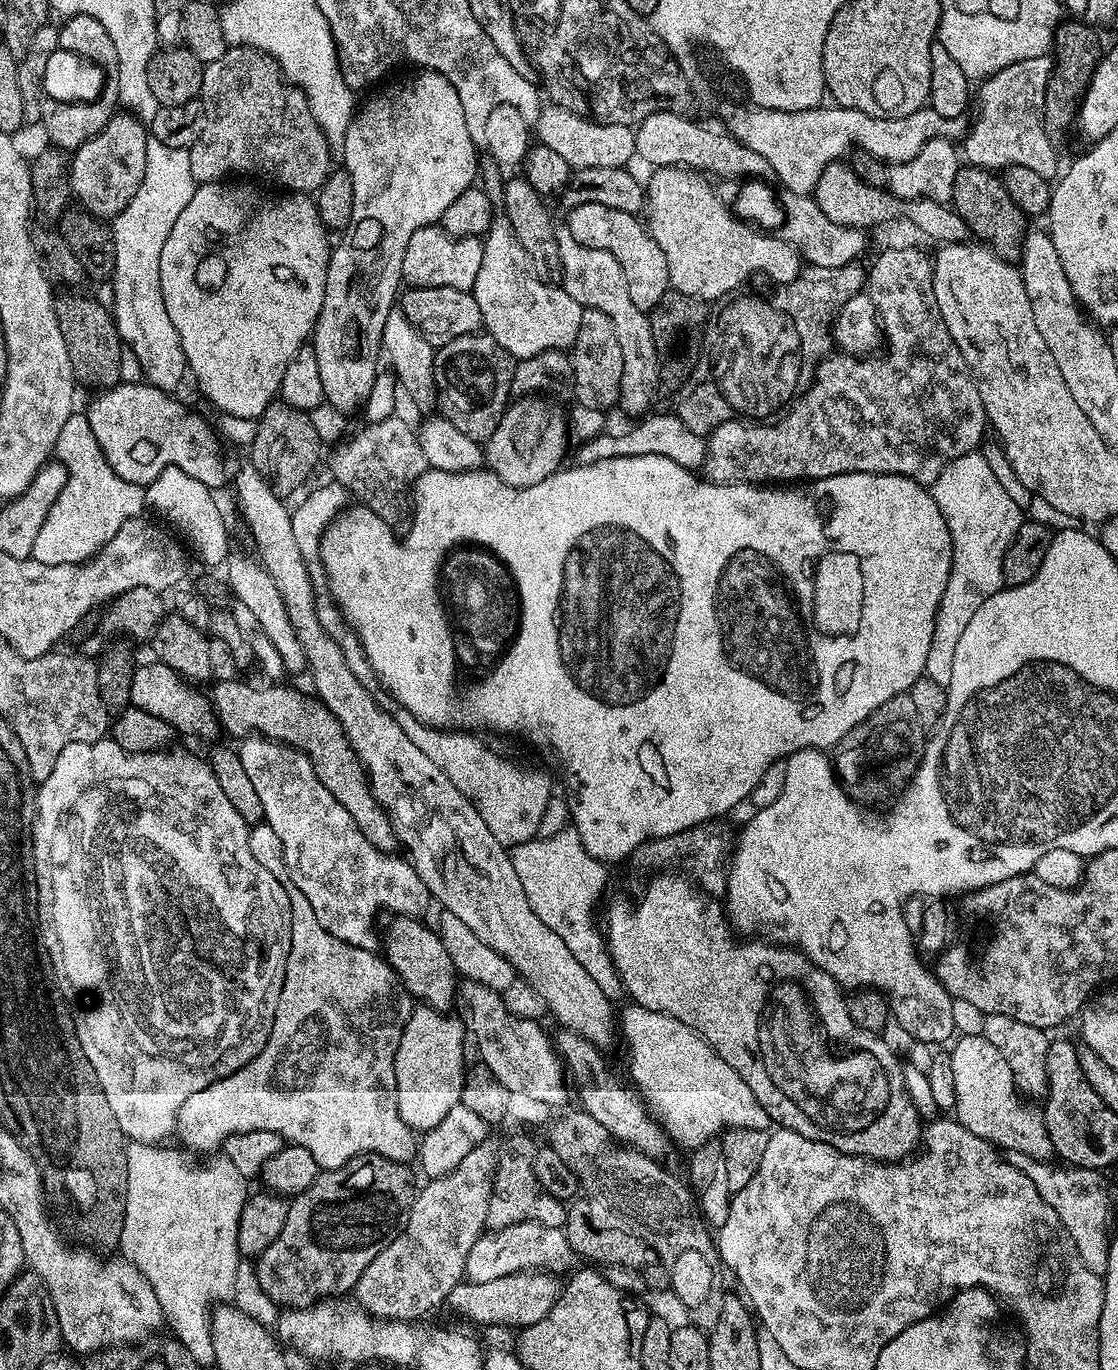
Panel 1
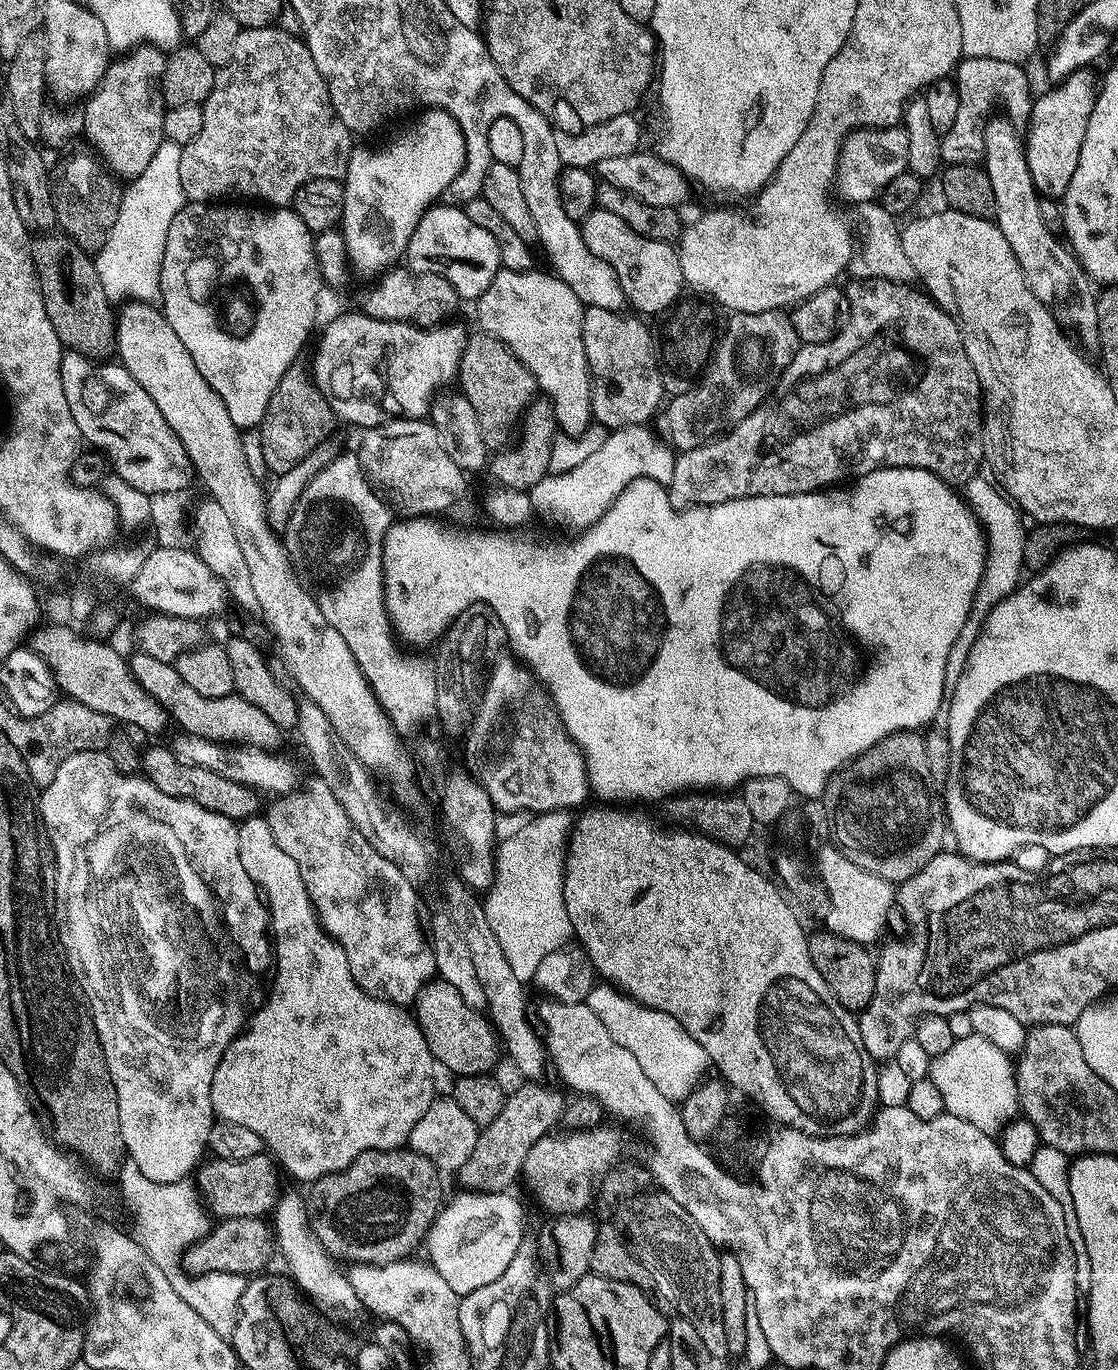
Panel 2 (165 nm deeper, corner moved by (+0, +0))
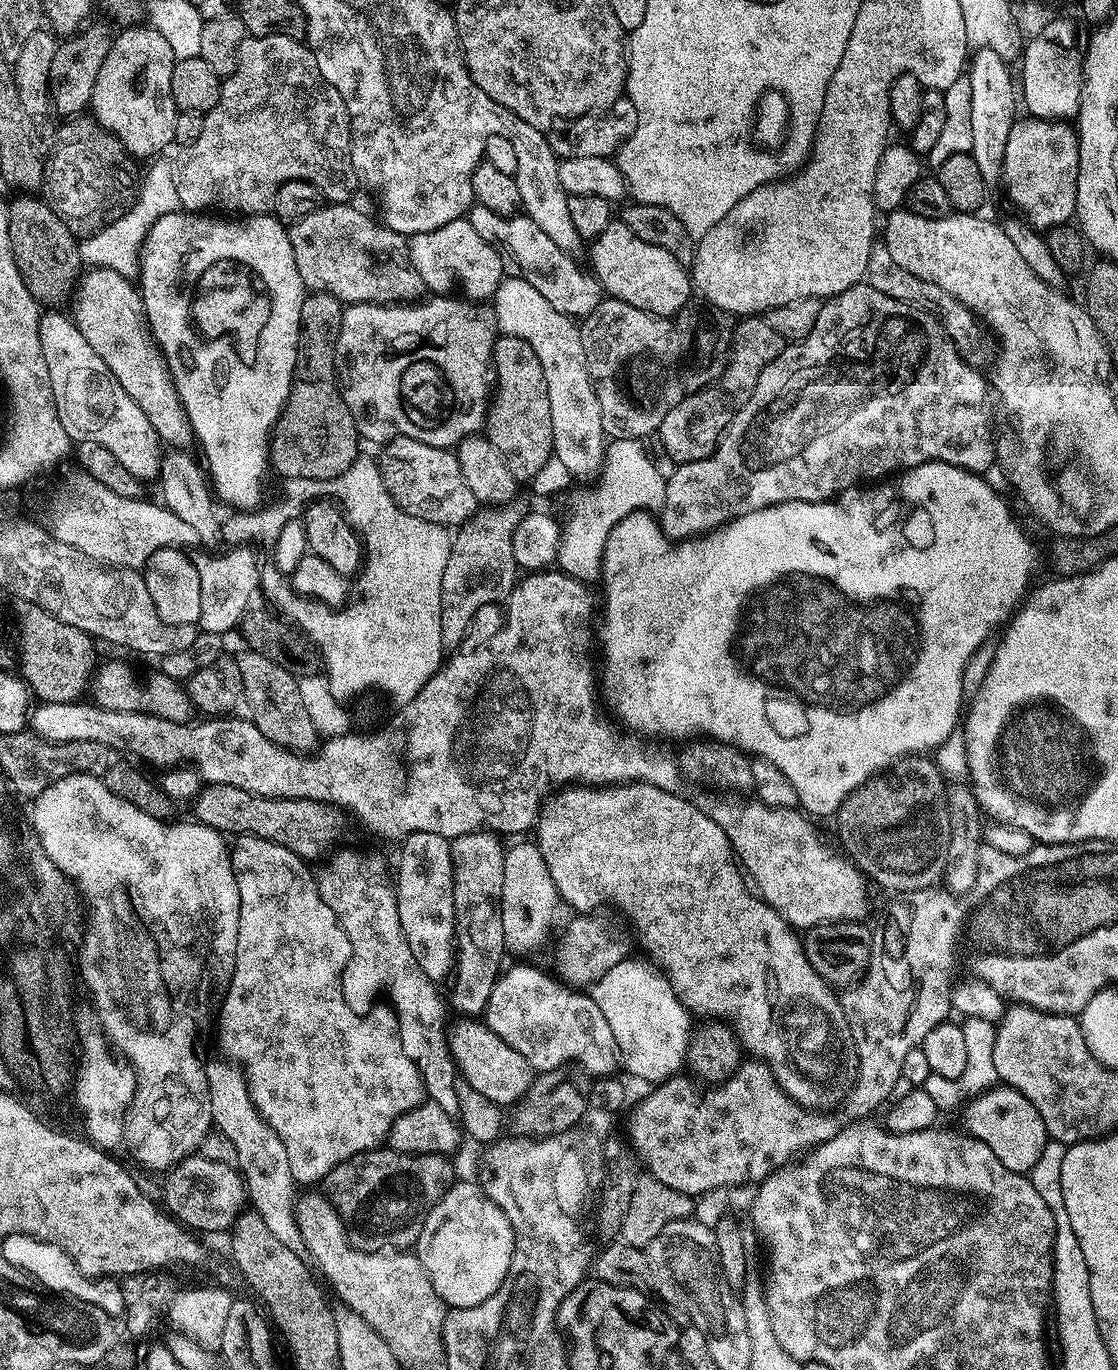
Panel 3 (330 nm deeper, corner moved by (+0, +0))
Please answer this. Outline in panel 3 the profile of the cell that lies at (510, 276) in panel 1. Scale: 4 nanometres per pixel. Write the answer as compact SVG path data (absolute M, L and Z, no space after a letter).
M508 276L500 281L494 297L496 309L496 326L503 335L522 338L522 342L530 342L534 346L534 354L538 354L538 362L542 362L542 374L546 374L546 390L550 394L550 418L552 419L552 450L560 459L572 478L577 481L599 477L604 466L606 437L602 426L602 410L598 406L598 398L594 394L594 386L590 382L590 374L586 370L586 354L582 350L580 324L575 319L550 306L530 282L517 276Z

